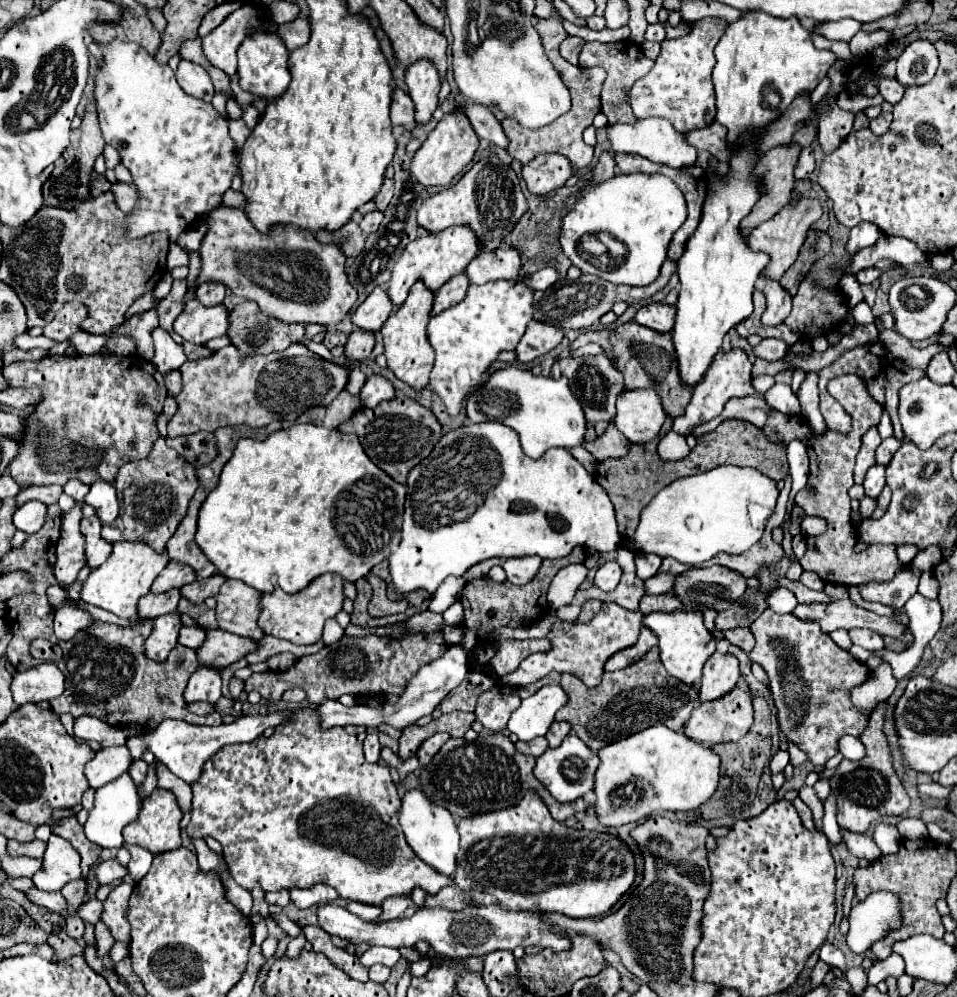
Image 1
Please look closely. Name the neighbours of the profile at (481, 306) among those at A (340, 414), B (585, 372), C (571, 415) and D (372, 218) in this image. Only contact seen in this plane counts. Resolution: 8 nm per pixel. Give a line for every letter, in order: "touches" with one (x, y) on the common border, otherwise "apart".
A: apart
B: apart
C: touches (469, 394)
D: apart

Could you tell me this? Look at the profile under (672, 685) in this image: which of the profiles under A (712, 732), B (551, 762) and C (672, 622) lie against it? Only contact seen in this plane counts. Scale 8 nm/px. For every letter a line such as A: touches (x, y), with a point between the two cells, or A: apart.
A: touches (689, 716)
B: touches (584, 742)
C: touches (669, 673)

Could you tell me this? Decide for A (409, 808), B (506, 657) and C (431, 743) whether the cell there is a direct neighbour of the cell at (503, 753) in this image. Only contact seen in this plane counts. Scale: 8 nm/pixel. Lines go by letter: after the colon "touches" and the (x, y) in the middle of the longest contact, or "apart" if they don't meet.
A: touches (436, 803)
B: apart
C: touches (436, 753)

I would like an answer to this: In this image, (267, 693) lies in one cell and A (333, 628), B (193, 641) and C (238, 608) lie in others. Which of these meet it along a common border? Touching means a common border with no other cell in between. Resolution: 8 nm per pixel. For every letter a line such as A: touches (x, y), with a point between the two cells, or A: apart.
A: touches (335, 642)
B: apart
C: apart

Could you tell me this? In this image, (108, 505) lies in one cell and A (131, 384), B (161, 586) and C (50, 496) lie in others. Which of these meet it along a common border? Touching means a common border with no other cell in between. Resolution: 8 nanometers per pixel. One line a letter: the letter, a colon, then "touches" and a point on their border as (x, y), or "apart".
A: touches (101, 479)
B: apart
C: apart

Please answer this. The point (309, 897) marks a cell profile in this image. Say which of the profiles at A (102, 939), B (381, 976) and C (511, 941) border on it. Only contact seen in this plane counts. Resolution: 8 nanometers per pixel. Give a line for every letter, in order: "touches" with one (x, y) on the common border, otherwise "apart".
A: apart
B: apart
C: touches (326, 903)

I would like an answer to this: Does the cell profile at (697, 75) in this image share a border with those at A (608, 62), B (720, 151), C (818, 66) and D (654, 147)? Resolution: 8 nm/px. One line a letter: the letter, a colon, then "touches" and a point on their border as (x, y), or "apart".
A: touches (631, 87)
B: touches (699, 128)
C: touches (712, 71)
D: touches (665, 119)

